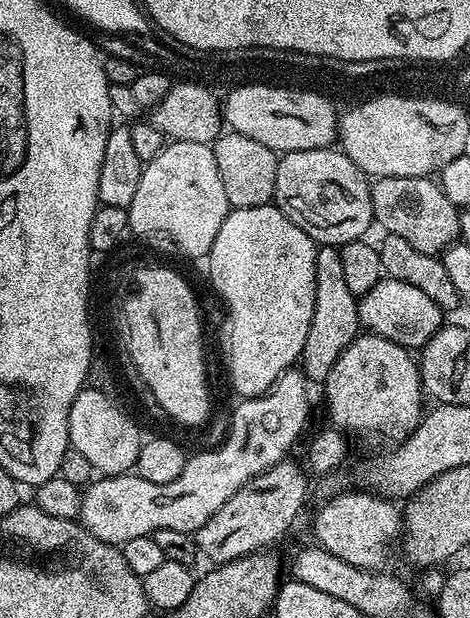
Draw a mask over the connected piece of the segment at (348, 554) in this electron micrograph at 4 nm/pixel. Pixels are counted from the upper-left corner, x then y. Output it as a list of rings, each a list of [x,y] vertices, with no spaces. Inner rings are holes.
[[[351,490],[348,494],[340,492],[326,499],[327,503],[315,514],[314,541],[333,552],[333,556],[341,556],[345,564],[383,572],[388,569],[391,545],[394,542],[396,545],[404,533],[405,514],[400,507],[399,510],[395,507],[392,499],[359,490]]]

